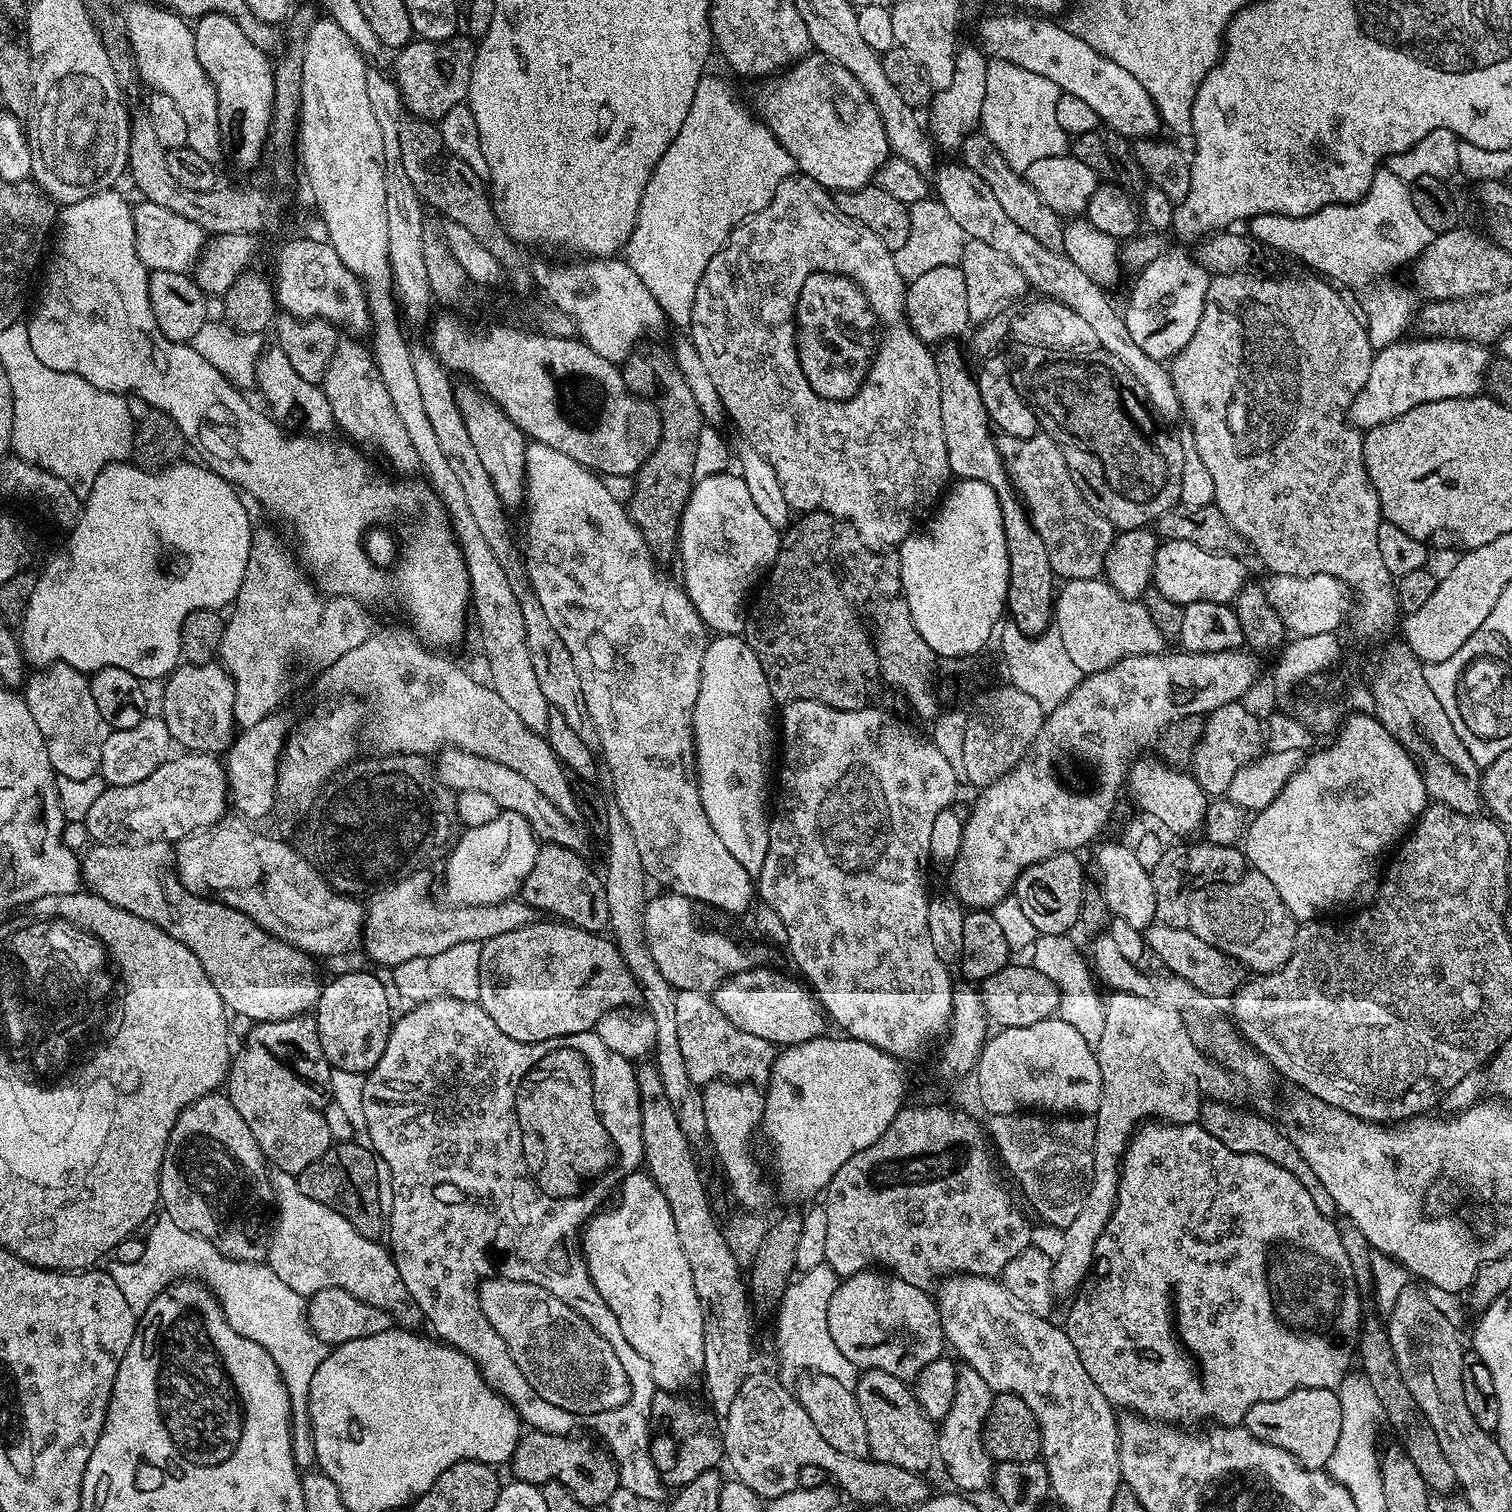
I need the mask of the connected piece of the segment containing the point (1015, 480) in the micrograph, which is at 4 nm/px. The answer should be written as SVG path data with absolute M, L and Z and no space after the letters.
M1000 434L996 436L996 445L1004 460L1004 469L1008 471L1011 487L1028 512L1032 528L1038 530L1038 538L1042 538L1042 543L1046 546L1046 554L1050 554L1050 566L1053 573L1061 581L1097 579L1104 571L1106 554L1112 549L1114 529L1110 521L1102 518L1102 514L1098 514L1098 510L1094 510L1094 506L1090 506L1090 502L1082 498L1059 446L1043 434L1030 438L1014 438Z

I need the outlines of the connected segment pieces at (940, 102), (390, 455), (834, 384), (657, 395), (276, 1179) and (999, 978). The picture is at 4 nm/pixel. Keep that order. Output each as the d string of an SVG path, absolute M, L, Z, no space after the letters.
M961 47L956 58L956 65L954 66L954 79L950 82L950 86L939 89L939 91L933 95L930 101L930 109L932 108L932 113L929 114L928 120L926 116L926 124L930 129L931 139L935 141L941 149L943 149L942 147L952 148L952 150L959 149L960 145L964 143L965 138L973 135L973 133L981 127L984 114L984 103L986 102L988 65L989 61L986 59L984 53L980 51L979 47Z
M356 338L344 339L337 343L336 353L322 381L335 427L340 427L349 436L345 436L349 441L359 442L361 445L373 444L394 467L419 469L418 453L406 435L402 418L398 418L398 410L394 410L394 402L390 402L386 382L382 382L382 374L372 357L369 345L359 344L356 341L359 339Z
M815 272L802 282L802 290L794 305L794 343L802 374L806 374L806 382L810 382L814 394L823 400L849 400L863 386L869 361L856 360L856 339L860 332L870 331L875 324L876 315L868 305L866 294L850 277L840 276L837 272Z
M652 344L649 348L642 347L637 347L629 354L622 364L622 371L632 395L654 402L660 409L660 441L654 454L636 473L632 501L627 501L626 507L653 557L663 562L671 556L673 559L678 552L684 503L688 501L688 495L694 485L694 450L698 446L698 434L705 428L706 423L671 351L660 344Z
M276 1170L271 1173L270 1179L277 1216L276 1229L270 1232L266 1263L274 1270L274 1274L278 1274L278 1278L282 1278L282 1282L286 1282L286 1286L290 1286L290 1290L294 1290L299 1296L310 1298L318 1290L341 1288L354 1294L354 1298L362 1298L362 1302L370 1302L372 1306L386 1310L392 1315L393 1321L401 1325L416 1326L416 1323L421 1323L420 1309L412 1303L402 1282L402 1274L398 1274L398 1266L392 1261L391 1251L383 1243L376 1244L380 1242L373 1237L363 1236L330 1206L322 1206L322 1202L306 1198L306 1194L302 1194L302 1190L296 1185L293 1173Z
M1009 962L998 974L990 974L979 985L984 1015L997 1029L1031 1026L1048 1017L1055 1017L1060 1006L1060 991L1031 963Z

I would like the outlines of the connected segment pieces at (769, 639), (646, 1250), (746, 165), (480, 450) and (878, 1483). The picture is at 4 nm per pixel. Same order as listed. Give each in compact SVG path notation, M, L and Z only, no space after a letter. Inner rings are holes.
M805 512L797 515L781 535L780 553L759 588L755 593L756 601L755 596L751 601L742 635L750 650L754 650L762 674L766 674L773 701L809 700L838 710L869 707L872 687L876 680L878 684L880 663L873 633L869 625L868 628L864 625L856 603L876 600L879 596L896 598L901 595L899 555L892 550L868 548L850 522L839 520L829 512ZM832 532L840 532L840 548Z
M647 1171L631 1172L620 1185L620 1204L612 1212L601 1210L583 1227L583 1249L586 1251L588 1274L598 1294L618 1318L626 1342L650 1362L657 1389L680 1392L701 1379L704 1371L704 1311L694 1288L694 1274L690 1274L690 1262L678 1242L678 1226L674 1226L674 1214L666 1202L666 1194L658 1190Z
M711 74L700 77L698 86L694 89L694 102L690 102L690 114L686 114L686 122L682 122L682 130L678 130L678 138L674 138L674 142L670 142L670 146L666 150L666 154L662 154L658 166L654 166L654 170L650 174L650 182L646 182L642 202L638 206L638 222L634 226L627 244L622 249L623 259L633 268L634 273L638 274L638 278L646 284L650 294L654 294L658 306L662 306L667 321L670 324L677 324L676 328L680 330L688 330L692 327L694 294L698 290L698 282L702 278L710 258L714 258L714 254L718 254L718 250L728 241L728 235L742 221L750 219L754 214L758 214L758 210L765 208L774 198L778 186L782 186L782 182L786 182L786 178L790 178L797 171L794 158L790 158L790 154L780 145L778 138L774 138L774 134L766 127L763 120L757 118L751 111L749 112L740 105L735 90L722 77L711 76Z
M462 382L456 384L456 401L458 410L462 410L462 422L466 422L466 430L475 446L478 458L486 474L490 474L490 482L494 482L494 490L498 490L498 498L504 503L505 509L513 510L526 500L526 454L529 441L524 431L491 399L483 388L475 383Z
M753 1374L742 1382L742 1390L738 1390L734 1402L730 1402L730 1410L722 1417L722 1439L726 1464L732 1467L731 1475L750 1486L764 1502L799 1488L800 1475L806 1466L820 1466L833 1481L837 1480L835 1483L843 1495L845 1492L860 1504L885 1504L888 1508L910 1510L930 1496L921 1473L834 1450L818 1434L818 1426L810 1422L810 1414L798 1403L793 1389L779 1384L772 1376Z

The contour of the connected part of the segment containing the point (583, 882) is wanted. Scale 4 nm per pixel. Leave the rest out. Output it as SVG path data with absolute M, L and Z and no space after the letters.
M544 844L534 858L534 867L522 882L519 899L543 912L553 912L553 917L587 932L603 933L608 928L608 903L606 890L599 871L595 872L584 861L581 853L566 846Z

